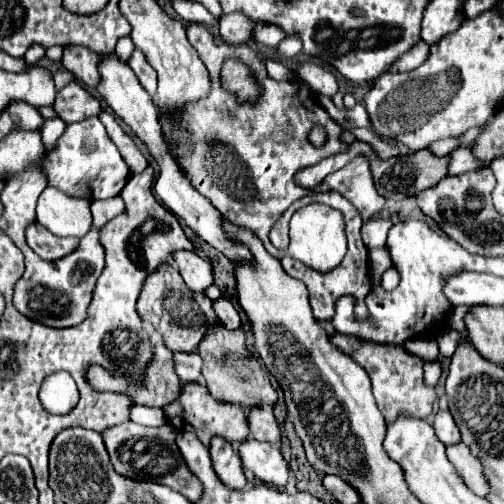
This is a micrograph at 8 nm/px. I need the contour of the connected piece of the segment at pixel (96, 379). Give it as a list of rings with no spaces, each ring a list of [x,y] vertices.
[[[92,365],[88,371],[88,381],[94,389],[98,391],[122,391],[124,389],[124,379],[114,379],[110,377],[108,371],[104,371],[100,365]]]

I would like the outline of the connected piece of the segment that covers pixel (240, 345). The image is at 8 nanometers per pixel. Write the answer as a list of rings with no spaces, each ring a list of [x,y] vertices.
[[[216,325],[208,331],[204,341],[198,347],[200,357],[204,359],[202,375],[206,379],[206,387],[212,393],[214,399],[224,403],[236,403],[244,405],[248,409],[270,405],[274,407],[278,403],[278,393],[270,383],[270,373],[264,369],[264,365],[246,349],[246,335],[242,329],[228,331],[224,325]]]

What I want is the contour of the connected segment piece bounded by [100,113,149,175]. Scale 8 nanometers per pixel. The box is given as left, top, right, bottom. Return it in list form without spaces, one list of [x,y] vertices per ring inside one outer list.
[[[100,113],[100,121],[104,123],[110,139],[118,145],[124,161],[129,166],[132,175],[136,175],[144,171],[144,169],[149,165],[146,157],[142,155],[142,151],[138,149],[138,145],[134,143],[134,139],[130,135],[124,133],[124,129],[116,123],[116,119],[108,113]]]

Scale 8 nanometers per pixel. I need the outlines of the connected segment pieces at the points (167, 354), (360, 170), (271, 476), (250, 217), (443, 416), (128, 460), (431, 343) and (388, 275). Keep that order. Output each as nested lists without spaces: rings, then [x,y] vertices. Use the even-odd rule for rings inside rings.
[[[158,343],[154,349],[154,359],[146,371],[146,381],[140,389],[132,385],[130,395],[136,403],[164,409],[164,405],[170,405],[180,397],[184,383],[174,371],[172,351],[164,343]]]
[[[366,157],[352,159],[348,167],[326,177],[324,183],[314,191],[338,191],[346,195],[348,201],[354,207],[358,207],[358,213],[364,221],[372,219],[386,203],[386,199],[380,197],[374,187],[374,179],[372,179]]]
[[[248,439],[240,445],[240,459],[246,469],[250,469],[262,483],[284,489],[290,481],[290,467],[282,457],[280,449],[270,443],[260,443]]]
[[[190,23],[186,27],[186,35],[210,73],[212,89],[200,101],[188,101],[188,105],[182,105],[178,111],[180,115],[174,113],[172,117],[164,117],[160,113],[164,139],[170,145],[168,151],[174,155],[182,173],[186,173],[200,195],[216,205],[228,221],[250,229],[264,243],[272,257],[282,259],[286,253],[270,243],[268,231],[294,201],[310,193],[308,189],[302,189],[294,183],[294,175],[304,167],[320,163],[328,155],[346,151],[348,143],[342,141],[342,129],[338,131],[338,123],[332,121],[324,109],[308,111],[308,105],[320,103],[318,95],[312,93],[304,81],[270,79],[264,61],[250,45],[216,45],[216,37],[208,31],[206,25]],[[226,57],[238,57],[254,69],[254,75],[266,91],[258,103],[236,103],[234,95],[220,87],[218,75]],[[318,123],[328,131],[328,141],[320,149],[308,141],[310,129]]]
[[[438,411],[438,413],[436,413],[434,429],[436,429],[438,439],[440,439],[444,445],[456,445],[456,443],[460,443],[458,427],[456,427],[456,423],[454,423],[454,419],[452,419],[452,415],[450,415],[448,411]]]
[[[122,423],[122,425],[116,425],[112,429],[106,429],[102,433],[104,437],[104,443],[106,443],[106,449],[110,453],[110,459],[112,459],[112,465],[116,469],[116,473],[124,475],[124,477],[130,477],[130,479],[138,479],[138,481],[156,481],[156,483],[164,483],[164,485],[170,485],[170,487],[178,487],[178,485],[186,485],[184,487],[178,487],[174,491],[182,493],[184,497],[188,497],[188,501],[200,501],[202,497],[202,485],[198,481],[198,477],[188,469],[186,461],[182,459],[176,443],[174,443],[174,437],[176,437],[176,431],[168,425],[160,427],[160,429],[150,429],[150,427],[140,427],[138,423]]]
[[[408,339],[408,341],[404,341],[404,347],[412,355],[422,357],[424,361],[436,361],[442,357],[434,339]]]
[[[390,267],[388,270],[386,270],[382,275],[380,285],[386,290],[386,291],[392,291],[394,290],[400,281],[400,275],[397,270],[394,267]]]

